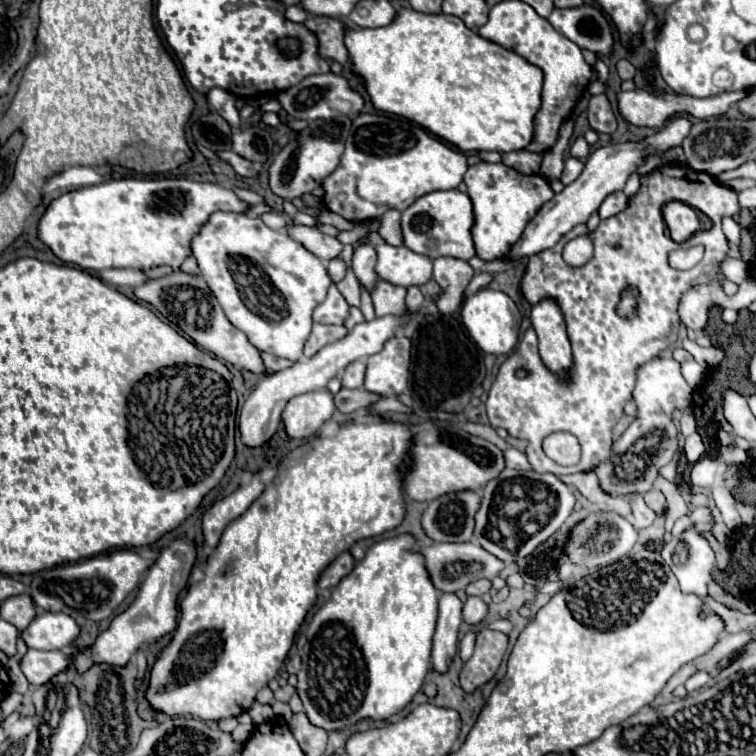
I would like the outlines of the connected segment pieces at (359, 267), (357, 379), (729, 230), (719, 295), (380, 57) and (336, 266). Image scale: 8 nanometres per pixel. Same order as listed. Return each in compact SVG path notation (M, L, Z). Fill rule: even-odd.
M360 243L356 249L354 249L354 255L352 255L352 271L356 273L358 281L370 291L378 277L374 273L374 265L376 265L376 249L370 245L370 243Z
M354 361L340 375L342 387L346 387L346 389L360 389L362 383L364 383L364 373L366 373L364 361Z
M722 219L722 229L729 242L739 245L740 243L740 227L734 219Z
M710 281L704 285L696 285L682 293L678 301L678 315L680 321L694 329L700 331L706 327L708 321L708 311L712 307L732 307L736 297L728 297L720 285L720 281Z
M400 9L386 27L344 29L352 71L362 79L374 109L406 117L460 151L520 151L532 141L532 117L540 109L542 71L526 59L470 31L458 17Z
M334 257L332 261L328 261L328 275L330 275L330 279L334 283L338 283L338 281L344 279L346 269L348 269L348 265L346 265L346 261L342 257Z

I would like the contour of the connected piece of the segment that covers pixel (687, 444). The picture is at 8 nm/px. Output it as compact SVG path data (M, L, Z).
M692 433L690 437L686 437L684 441L684 453L686 453L686 459L690 463L696 463L700 459L700 455L704 453L704 443L700 439L698 433Z

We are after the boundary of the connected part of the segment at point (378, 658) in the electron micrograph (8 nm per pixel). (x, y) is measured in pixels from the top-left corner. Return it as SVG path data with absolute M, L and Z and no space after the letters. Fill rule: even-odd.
M400 533L372 545L352 573L332 589L332 599L318 609L308 625L308 643L302 649L302 669L298 673L298 693L310 723L332 731L346 729L360 719L388 719L402 711L418 693L430 669L438 597L440 591L432 585L414 535Z

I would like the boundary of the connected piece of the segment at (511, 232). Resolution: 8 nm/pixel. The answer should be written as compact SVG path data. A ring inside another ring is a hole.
M476 163L466 175L468 197L474 207L472 239L476 255L482 261L492 261L504 255L512 243L516 243L528 225L528 221L538 213L538 209L554 197L550 183L542 175L522 175L502 163Z

